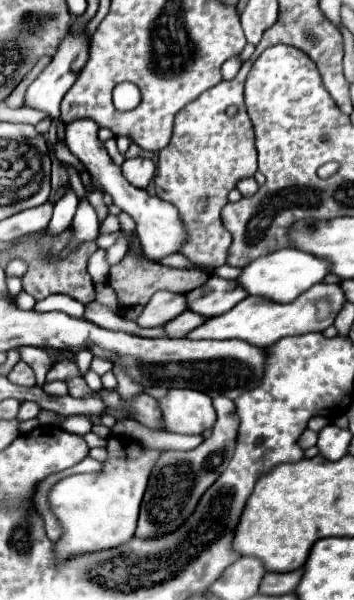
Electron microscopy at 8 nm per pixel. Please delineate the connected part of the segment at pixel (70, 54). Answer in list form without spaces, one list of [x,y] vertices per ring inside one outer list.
[[[71,22],[69,28],[67,28],[65,38],[63,38],[61,44],[59,44],[57,54],[55,54],[53,60],[47,64],[47,68],[33,80],[33,84],[29,86],[27,96],[25,96],[25,104],[27,104],[29,108],[37,108],[37,110],[49,112],[52,120],[57,122],[57,136],[61,142],[64,142],[65,132],[65,124],[59,119],[61,100],[63,100],[63,96],[67,94],[67,90],[73,86],[73,82],[77,80],[79,70],[83,70],[83,66],[87,64],[87,60],[89,60],[89,34],[87,34],[87,26],[85,26],[85,24]]]

